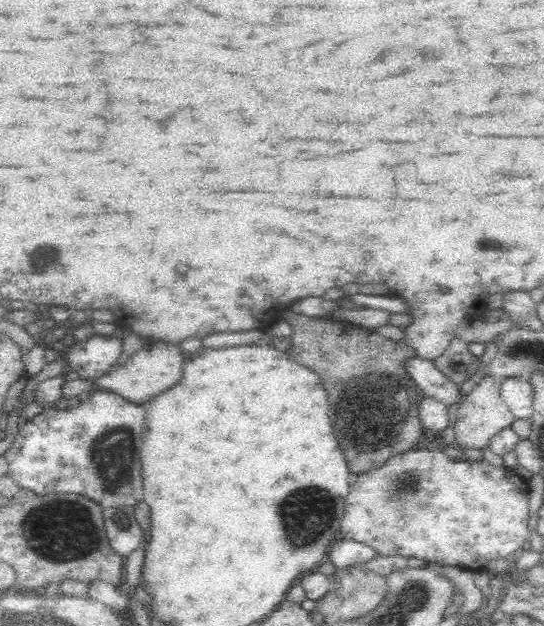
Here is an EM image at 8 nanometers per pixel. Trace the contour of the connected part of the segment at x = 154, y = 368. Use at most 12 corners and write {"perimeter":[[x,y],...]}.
{"perimeter":[[158,341],[97,378],[142,404],[174,387],[188,354]]}

